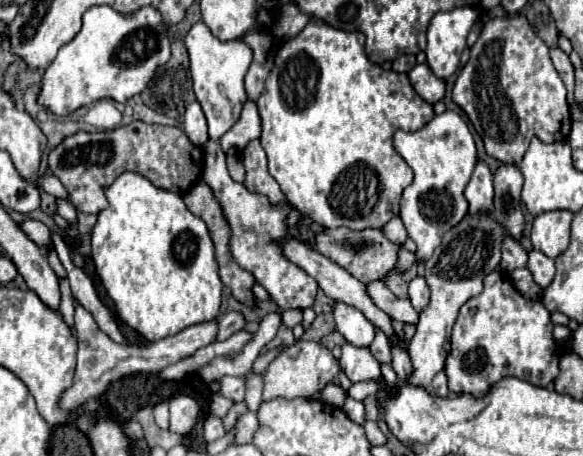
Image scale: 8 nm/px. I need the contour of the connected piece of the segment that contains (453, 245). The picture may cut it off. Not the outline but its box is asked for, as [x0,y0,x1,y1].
[407,213,505,389]

